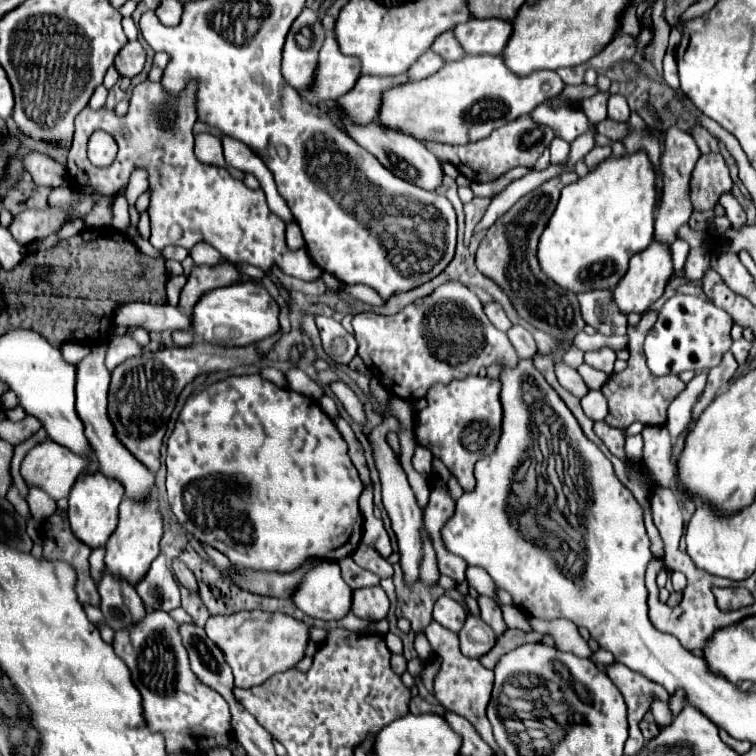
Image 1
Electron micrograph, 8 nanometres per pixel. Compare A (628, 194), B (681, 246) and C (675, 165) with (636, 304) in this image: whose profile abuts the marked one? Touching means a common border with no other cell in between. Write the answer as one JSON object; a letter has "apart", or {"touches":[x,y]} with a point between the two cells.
{"A":{"touches":[629,261]},"B":{"touches":[672,258]},"C":{"touches":[661,241]}}

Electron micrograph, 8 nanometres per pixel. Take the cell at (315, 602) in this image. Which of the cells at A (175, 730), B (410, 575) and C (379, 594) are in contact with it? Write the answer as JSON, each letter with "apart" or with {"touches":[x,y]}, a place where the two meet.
{"A":"apart","B":"apart","C":{"touches":[351,601]}}

